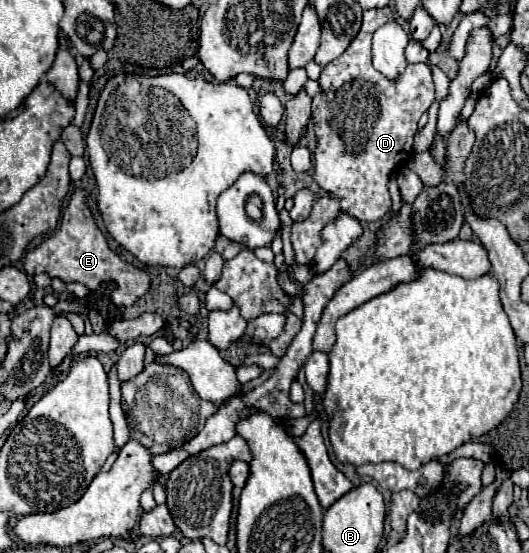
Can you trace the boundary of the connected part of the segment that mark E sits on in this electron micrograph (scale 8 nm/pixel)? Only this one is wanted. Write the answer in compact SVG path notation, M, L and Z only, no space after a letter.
M74 191L66 211L62 213L62 225L60 229L48 237L40 247L32 249L24 257L24 271L32 277L36 273L46 273L50 277L62 279L64 283L82 283L88 289L96 289L104 281L112 281L115 288L111 298L114 303L122 303L131 306L136 303L138 297L142 297L150 287L150 277L146 271L136 269L134 265L122 261L106 243L106 237L96 227L94 217L86 205L86 193Z

